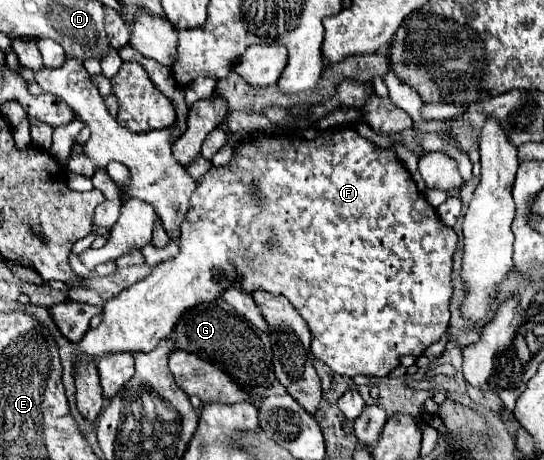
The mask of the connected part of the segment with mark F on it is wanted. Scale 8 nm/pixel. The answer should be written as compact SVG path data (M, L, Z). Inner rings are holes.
M341 127L335 133L317 137L317 139L301 139L301 137L265 137L263 141L247 141L239 143L235 147L235 157L227 167L221 169L209 169L203 179L197 181L197 191L191 197L191 209L187 213L187 219L181 225L181 251L175 259L169 259L165 263L159 263L153 267L153 273L145 277L143 281L131 285L117 297L111 297L103 307L103 321L97 329L89 329L81 343L77 343L75 349L75 365L81 357L89 357L97 361L105 353L137 353L137 351L151 351L157 347L169 333L173 331L175 321L181 317L181 313L193 305L215 301L235 279L243 281L245 291L265 289L271 293L285 295L291 305L299 311L299 315L305 319L311 331L311 353L333 373L339 375L371 375L371 377L387 377L397 365L399 357L403 355L421 355L429 345L437 343L441 335L447 331L449 325L449 299L451 299L451 257L457 245L457 233L451 227L445 227L435 209L425 201L425 197L419 193L417 185L413 183L411 175L403 167L403 163L397 161L397 157L391 151L375 149L371 141L357 135L351 127Z

